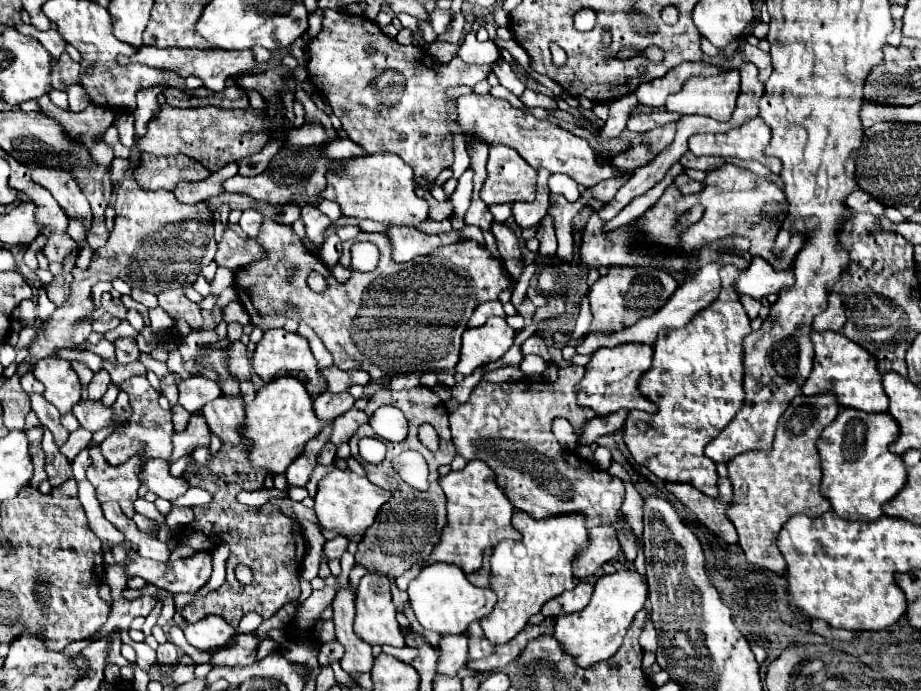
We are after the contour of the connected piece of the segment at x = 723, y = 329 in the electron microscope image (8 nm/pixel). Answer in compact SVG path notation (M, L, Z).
M735 266L721 268L721 294L719 298L705 310L701 310L687 326L677 330L667 330L657 338L653 346L653 366L641 378L641 394L645 394L651 402L659 406L655 414L647 414L641 410L629 412L625 420L623 440L633 456L633 460L645 468L649 468L657 478L665 482L687 482L699 488L703 494L717 498L717 468L715 462L709 460L703 450L705 446L735 418L745 402L743 394L743 338L751 332L751 320L739 302L739 296L733 288L737 280Z

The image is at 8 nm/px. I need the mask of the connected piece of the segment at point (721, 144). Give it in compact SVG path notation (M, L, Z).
M761 118L747 120L741 128L729 130L725 134L697 134L689 138L689 150L695 156L719 156L719 158L739 158L757 160L765 164L773 174L781 172L781 162L767 158L765 148L769 144L769 126Z

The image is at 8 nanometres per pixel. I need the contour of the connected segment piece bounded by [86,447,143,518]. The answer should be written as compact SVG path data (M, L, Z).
M96 447L89 451L92 463L91 468L87 468L86 471L87 480L93 484L99 502L115 500L119 502L121 510L129 518L133 518L135 516L133 502L139 496L137 490L139 490L139 474L143 460L135 455L117 468L111 468L99 450L99 447Z

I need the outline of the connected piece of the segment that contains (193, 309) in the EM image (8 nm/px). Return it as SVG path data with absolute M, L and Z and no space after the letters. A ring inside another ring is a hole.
M177 288L177 290L165 290L159 296L159 306L163 310L169 310L169 316L173 320L187 320L191 330L199 330L203 324L203 316L201 316L201 308L199 304L191 302L185 296L185 288Z

